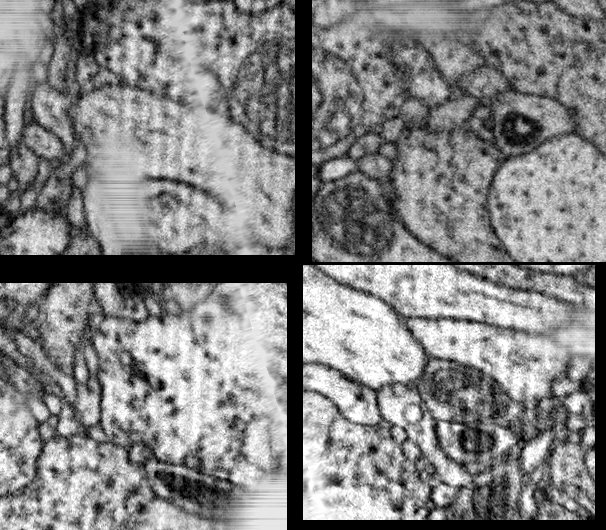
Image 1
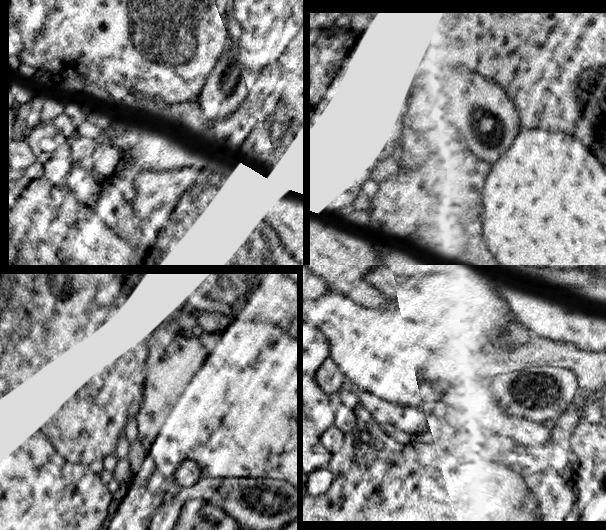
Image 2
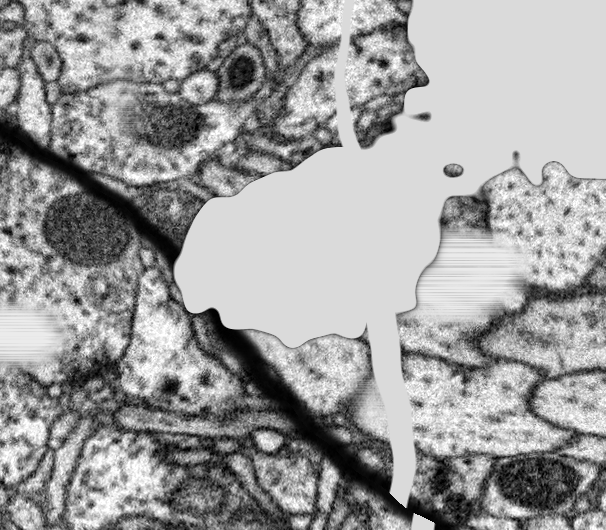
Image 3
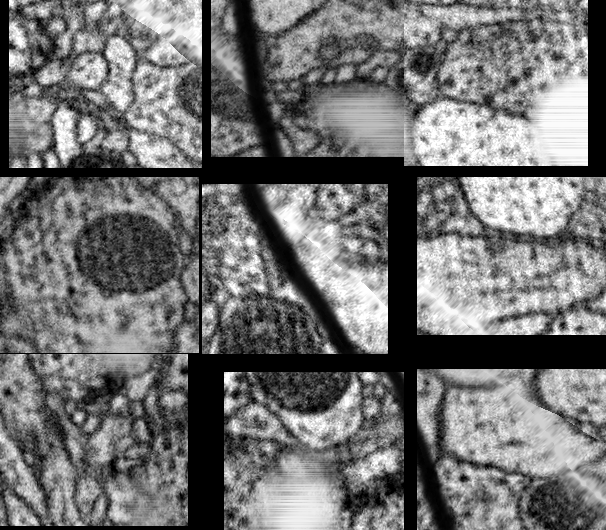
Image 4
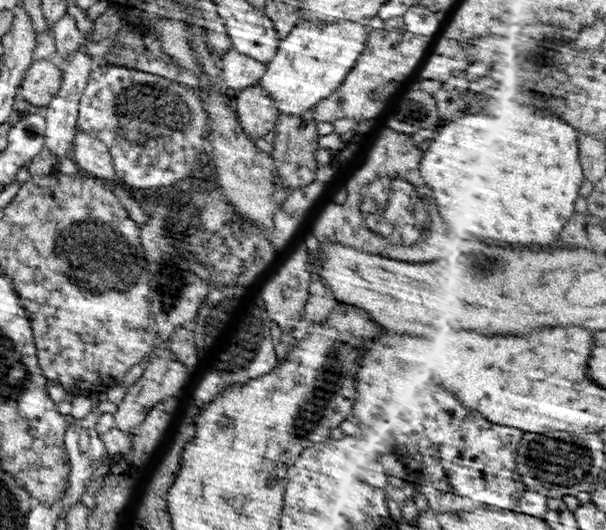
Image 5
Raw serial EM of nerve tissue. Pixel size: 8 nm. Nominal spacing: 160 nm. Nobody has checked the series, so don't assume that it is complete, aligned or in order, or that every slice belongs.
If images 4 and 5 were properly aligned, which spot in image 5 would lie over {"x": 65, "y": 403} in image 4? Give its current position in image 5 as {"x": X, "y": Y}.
{"x": 66, "y": 411}

